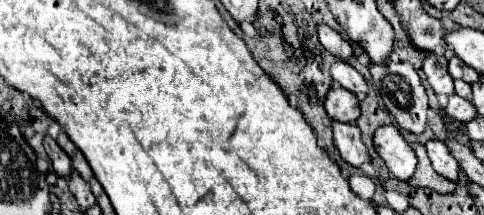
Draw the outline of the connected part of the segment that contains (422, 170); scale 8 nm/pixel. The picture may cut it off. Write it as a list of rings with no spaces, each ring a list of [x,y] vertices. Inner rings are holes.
[[[417,142],[417,144],[411,144],[411,148],[415,150],[415,154],[417,154],[417,158],[419,158],[419,164],[417,164],[415,174],[413,174],[407,182],[409,182],[411,186],[415,186],[415,188],[431,188],[431,190],[441,192],[441,194],[453,192],[455,182],[445,180],[443,176],[439,176],[439,174],[433,170],[433,166],[431,166],[431,162],[429,162],[429,158],[427,158],[425,146]]]

